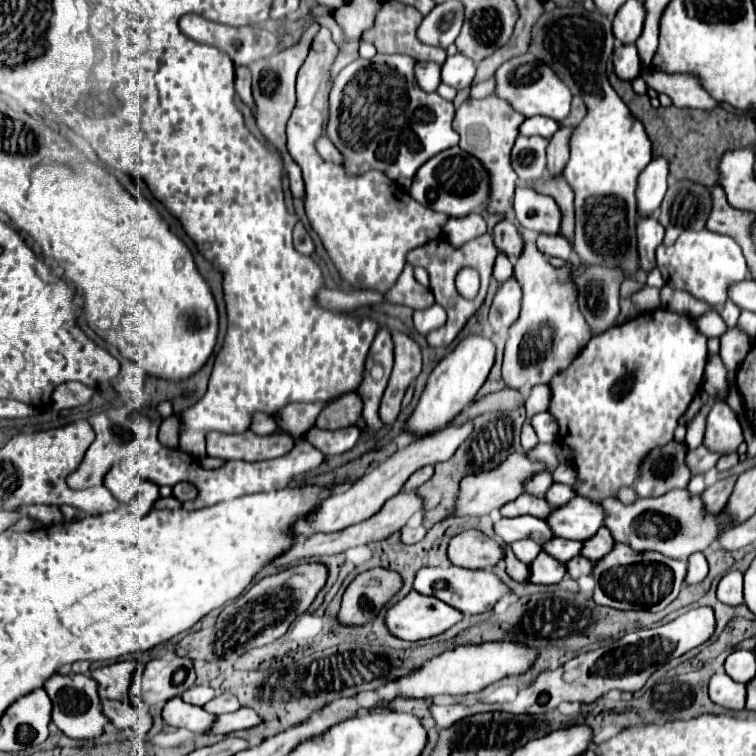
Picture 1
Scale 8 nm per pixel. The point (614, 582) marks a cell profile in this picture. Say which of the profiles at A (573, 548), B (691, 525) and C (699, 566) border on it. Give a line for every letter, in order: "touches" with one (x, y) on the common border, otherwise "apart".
A: apart
B: touches (650, 550)
C: touches (686, 572)

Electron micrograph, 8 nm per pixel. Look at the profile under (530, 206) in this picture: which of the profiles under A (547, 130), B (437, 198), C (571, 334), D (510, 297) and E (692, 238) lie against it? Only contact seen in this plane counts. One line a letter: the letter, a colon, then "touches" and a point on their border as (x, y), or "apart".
A: apart
B: apart
C: touches (530, 231)
D: apart
E: apart

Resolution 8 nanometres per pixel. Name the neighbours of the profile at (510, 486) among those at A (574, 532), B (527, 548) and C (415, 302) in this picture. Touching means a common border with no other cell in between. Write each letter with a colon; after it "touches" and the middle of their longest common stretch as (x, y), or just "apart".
A: apart
B: apart
C: apart

